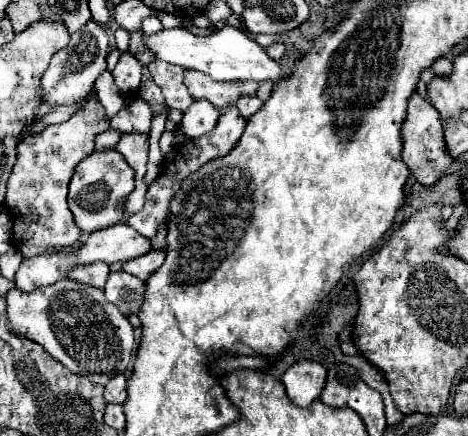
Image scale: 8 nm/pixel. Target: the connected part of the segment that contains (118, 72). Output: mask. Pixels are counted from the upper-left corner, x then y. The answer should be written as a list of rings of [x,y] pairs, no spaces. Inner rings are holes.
[[[124,51],[118,59],[118,65],[112,71],[116,85],[124,93],[134,93],[142,81],[142,63],[136,59],[134,53]]]

